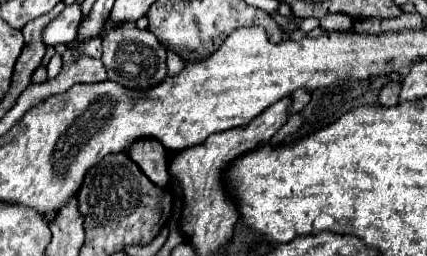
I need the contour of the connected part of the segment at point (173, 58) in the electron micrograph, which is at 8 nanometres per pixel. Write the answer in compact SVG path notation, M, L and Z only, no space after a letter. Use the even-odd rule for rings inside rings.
M167 49L167 67L169 67L169 73L173 75L175 71L181 71L181 67L185 67L185 61L179 53L175 53L173 49Z

